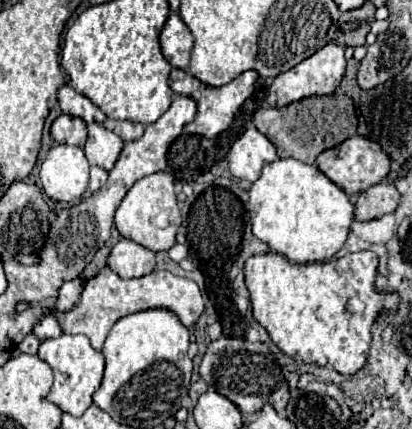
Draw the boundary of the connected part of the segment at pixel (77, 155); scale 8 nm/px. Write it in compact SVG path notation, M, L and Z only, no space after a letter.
M55 144L41 164L41 184L55 202L79 200L89 184L89 162L83 148Z

